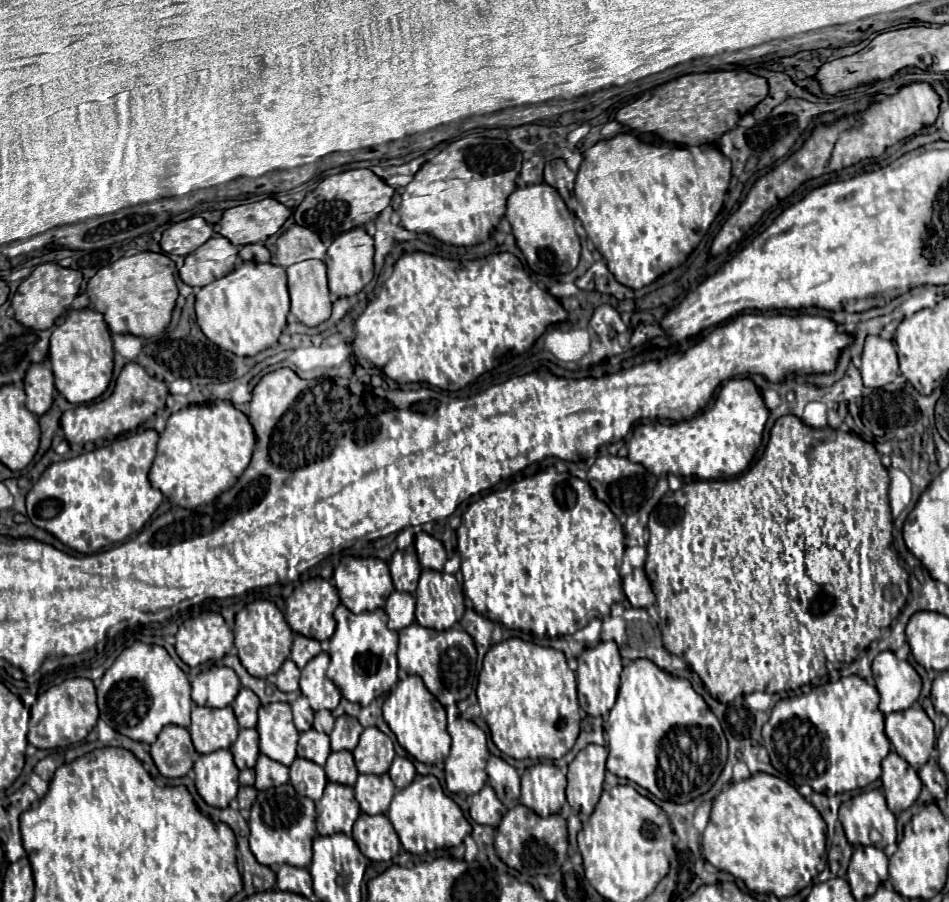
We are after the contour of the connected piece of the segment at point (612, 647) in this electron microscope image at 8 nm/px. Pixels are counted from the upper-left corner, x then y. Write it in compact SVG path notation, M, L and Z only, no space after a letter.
M600 642L594 648L584 648L578 656L578 670L576 670L576 684L578 684L578 700L580 706L590 716L606 716L616 702L616 694L620 688L620 672L622 660L618 646L614 642Z

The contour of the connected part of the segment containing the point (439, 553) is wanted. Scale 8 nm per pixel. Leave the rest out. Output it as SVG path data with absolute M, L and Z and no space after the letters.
M426 532L416 534L416 552L418 552L420 564L424 568L438 570L438 572L444 568L446 550L444 550L442 542L436 540L436 538L432 538L430 534L426 534Z

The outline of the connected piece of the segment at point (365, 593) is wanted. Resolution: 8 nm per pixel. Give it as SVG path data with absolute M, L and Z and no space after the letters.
M344 556L340 560L340 566L334 572L334 584L340 594L340 602L352 610L352 612L366 612L366 610L376 610L382 608L390 592L394 590L392 578L388 564L380 558L354 558L354 556Z

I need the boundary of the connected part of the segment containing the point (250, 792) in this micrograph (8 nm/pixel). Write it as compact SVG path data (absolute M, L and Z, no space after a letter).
M240 786L240 790L238 790L240 810L248 812L250 806L252 806L252 802L254 802L254 798L256 798L256 788L254 786Z

